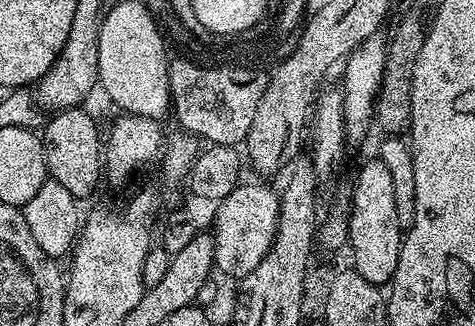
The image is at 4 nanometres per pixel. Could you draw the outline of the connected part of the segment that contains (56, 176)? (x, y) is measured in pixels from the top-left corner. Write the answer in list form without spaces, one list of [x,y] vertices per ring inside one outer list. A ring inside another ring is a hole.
[[[68,109],[53,113],[42,127],[44,159],[48,165],[48,178],[62,184],[78,200],[85,200],[96,190],[102,178],[102,130],[87,114],[86,109]]]

